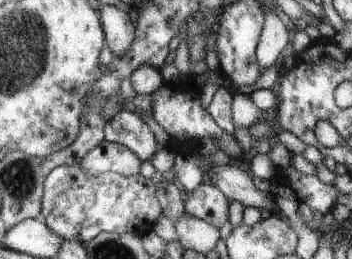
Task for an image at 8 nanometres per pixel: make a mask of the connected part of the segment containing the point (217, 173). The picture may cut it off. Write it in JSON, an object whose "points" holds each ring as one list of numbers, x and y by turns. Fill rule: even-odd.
{"points":[[235,165,211,166,207,178,215,184,231,201,239,201,244,207,258,207,270,215,278,212,275,197,271,193,259,191,253,183,253,176]]}

